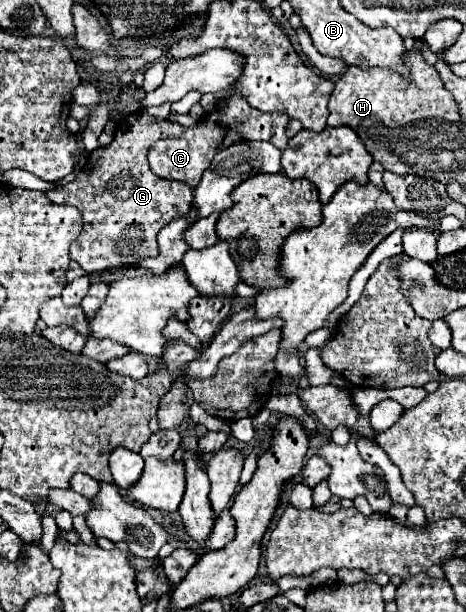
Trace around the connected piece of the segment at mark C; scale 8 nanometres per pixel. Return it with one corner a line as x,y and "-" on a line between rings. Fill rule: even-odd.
232,93
228,103
216,103
214,111
206,115
198,127
186,129
180,137
170,137
154,143
148,151
150,169
162,179
182,179
190,187
196,187
202,173
210,167
210,159
224,147
238,141
270,141
278,149
286,149
288,137
284,133
288,117
282,113
262,113
246,103
240,93

